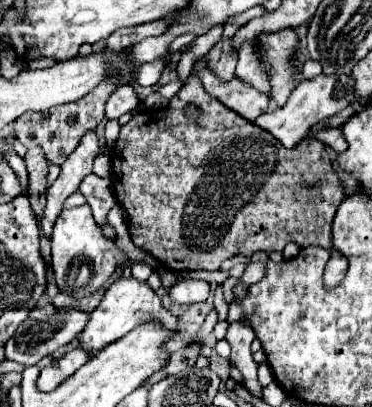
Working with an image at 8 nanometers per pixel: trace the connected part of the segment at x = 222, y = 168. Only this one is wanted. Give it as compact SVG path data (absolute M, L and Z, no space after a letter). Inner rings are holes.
M187 78L183 88L171 98L171 102L161 108L161 110L141 110L139 114L135 114L125 126L121 126L121 134L119 134L119 140L115 142L113 146L113 152L111 152L111 168L113 168L113 192L115 192L115 198L119 202L119 206L127 212L127 224L129 224L129 234L131 234L131 240L137 248L145 250L147 254L151 254L155 260L159 260L163 266L167 266L169 270L173 272L189 272L189 270L219 270L221 262L235 256L235 254L243 254L243 256L251 256L253 252L257 250L263 250L263 252L283 252L283 248L289 244L289 242L297 242L299 246L321 246L321 248L327 248L331 250L331 258L329 258L329 266L325 268L325 286L331 290L335 288L347 274L347 258L339 252L339 250L333 250L333 242L331 242L331 222L333 222L333 216L341 204L341 200L345 198L343 194L343 184L333 168L333 154L327 152L325 144L315 140L315 138L305 138L301 140L297 146L293 148L285 148L273 134L269 134L267 130L259 128L257 124L253 122L247 122L245 118L239 118L239 114L235 114L233 110L227 110L227 106L223 106L217 98L211 98L209 94L205 94L201 82L197 82L197 78ZM187 104L195 104L199 110L201 110L201 116L199 120L187 120L183 116L183 108ZM303 184L313 184L315 188L311 188L309 192L303 190Z

